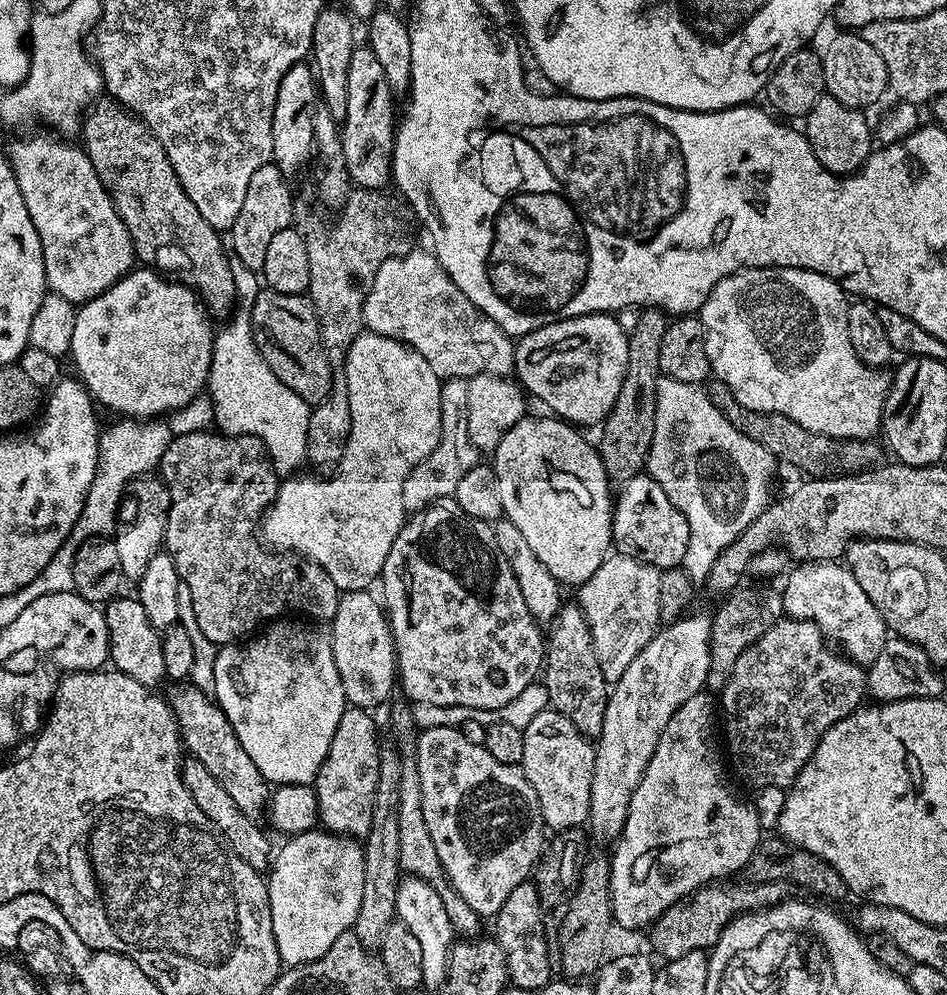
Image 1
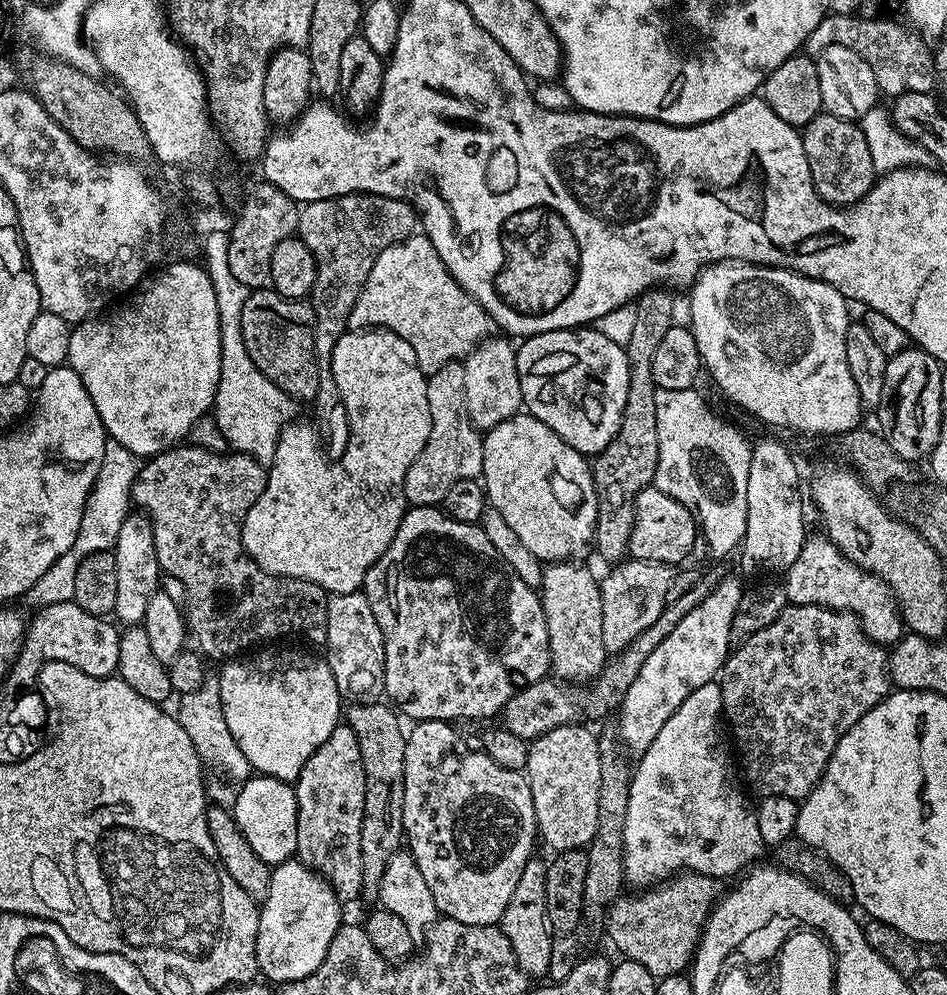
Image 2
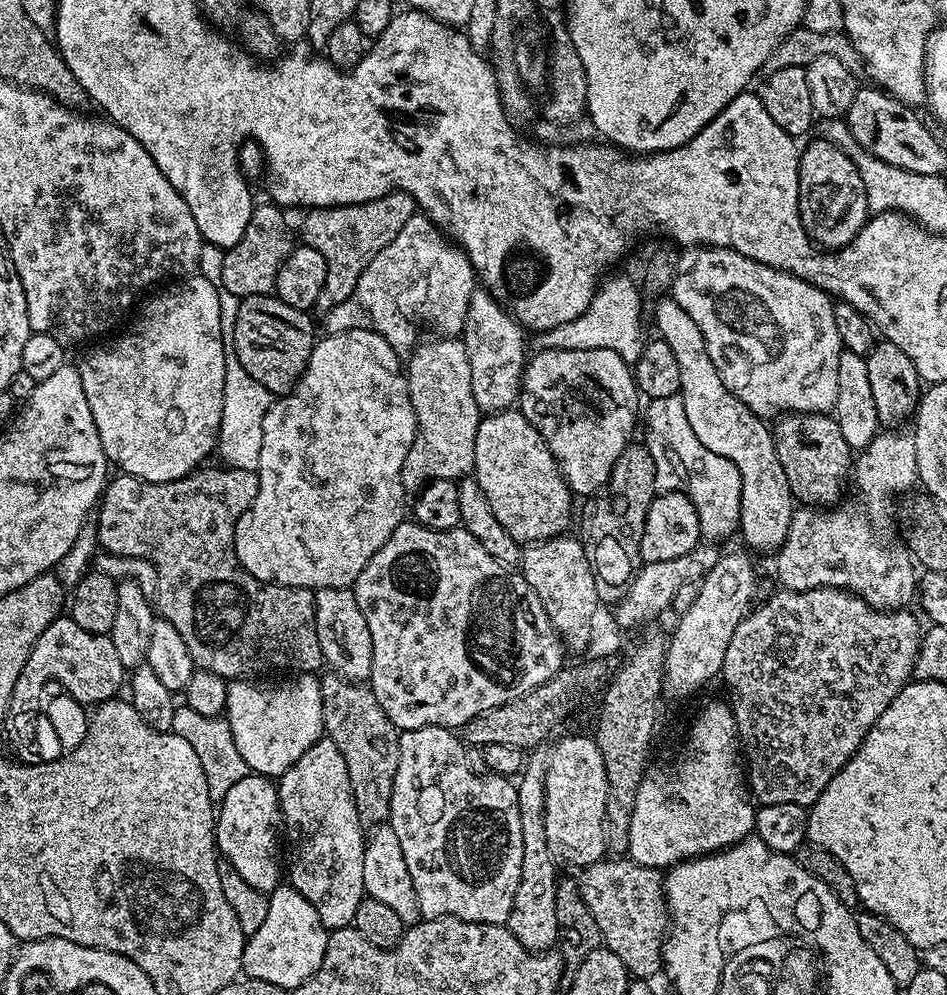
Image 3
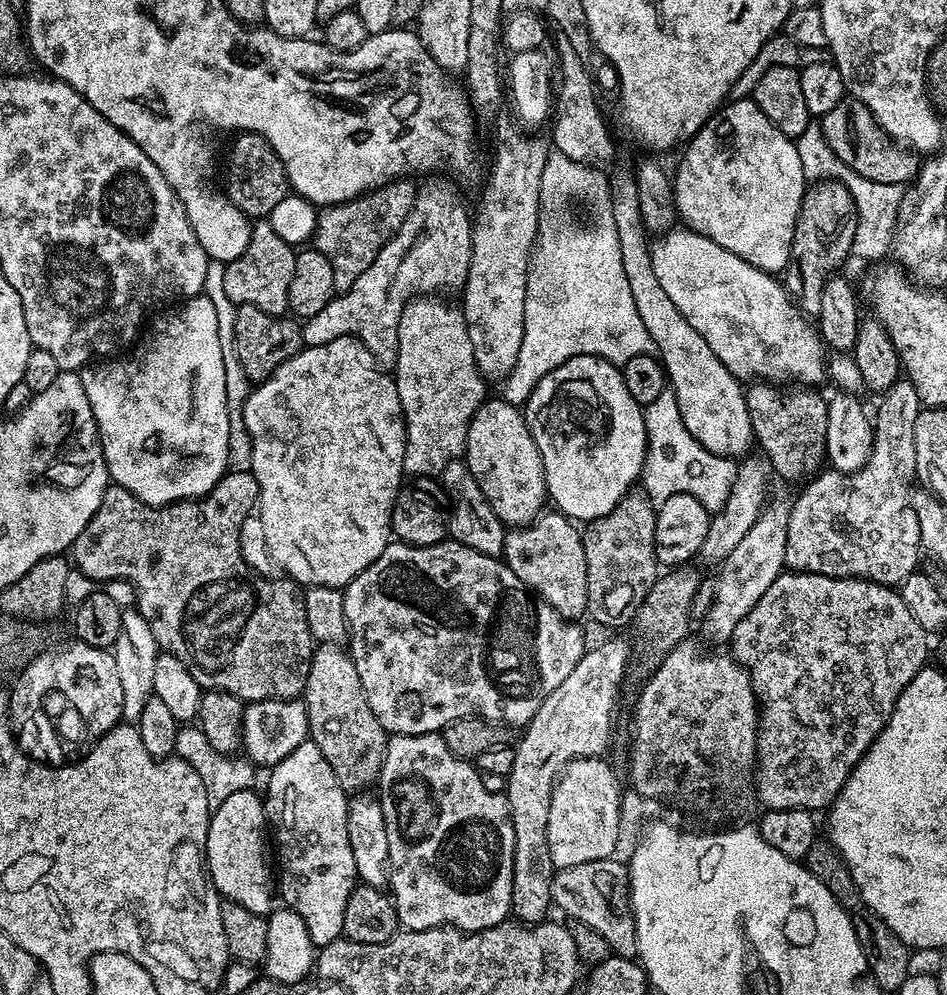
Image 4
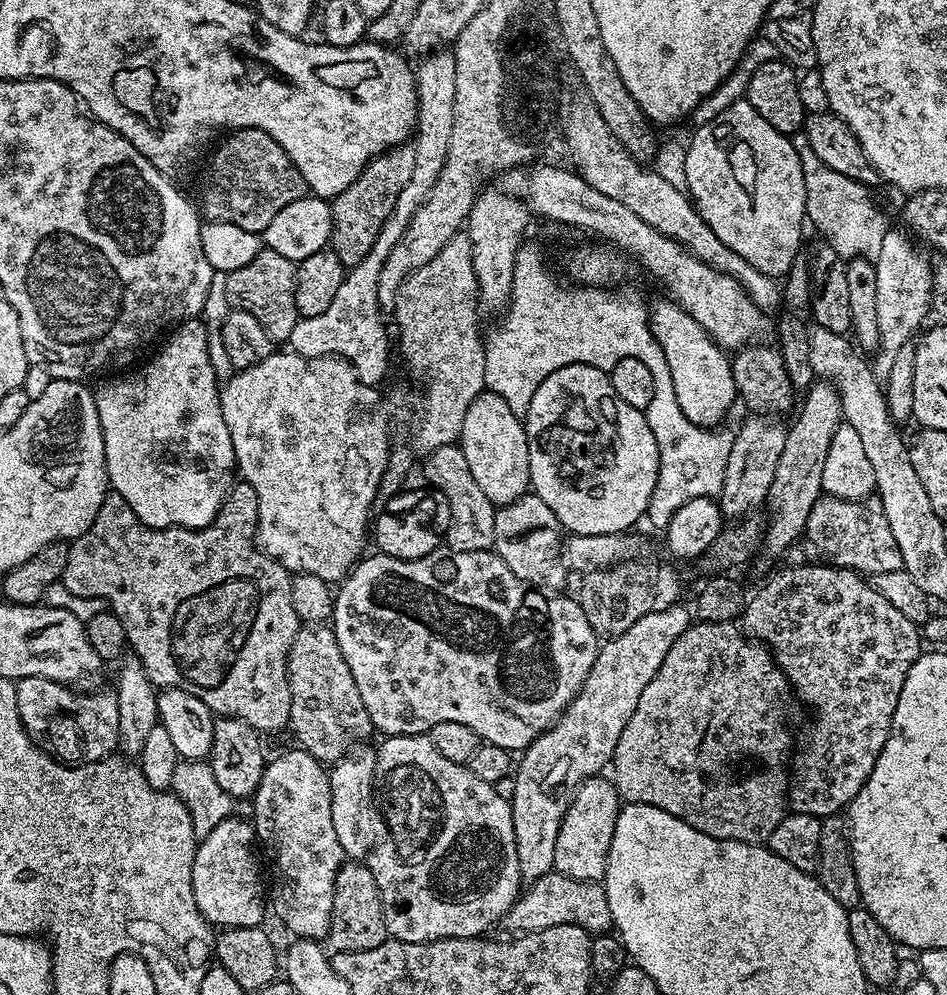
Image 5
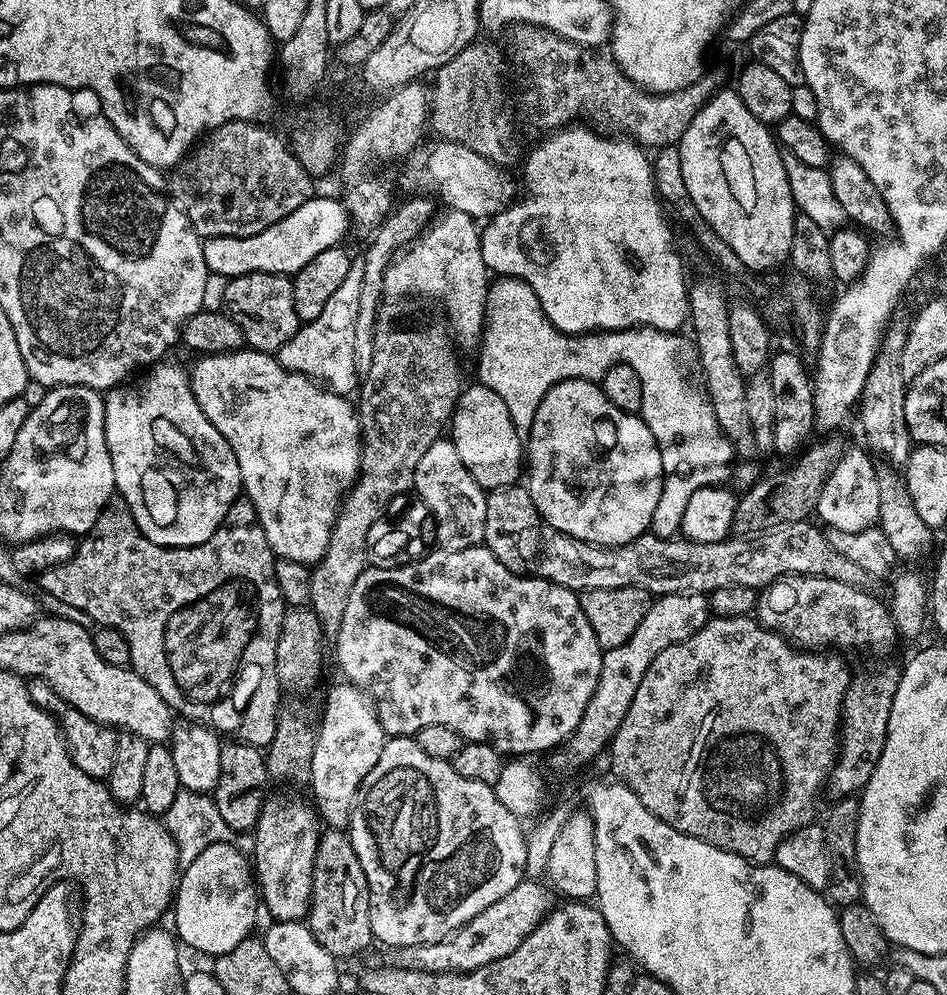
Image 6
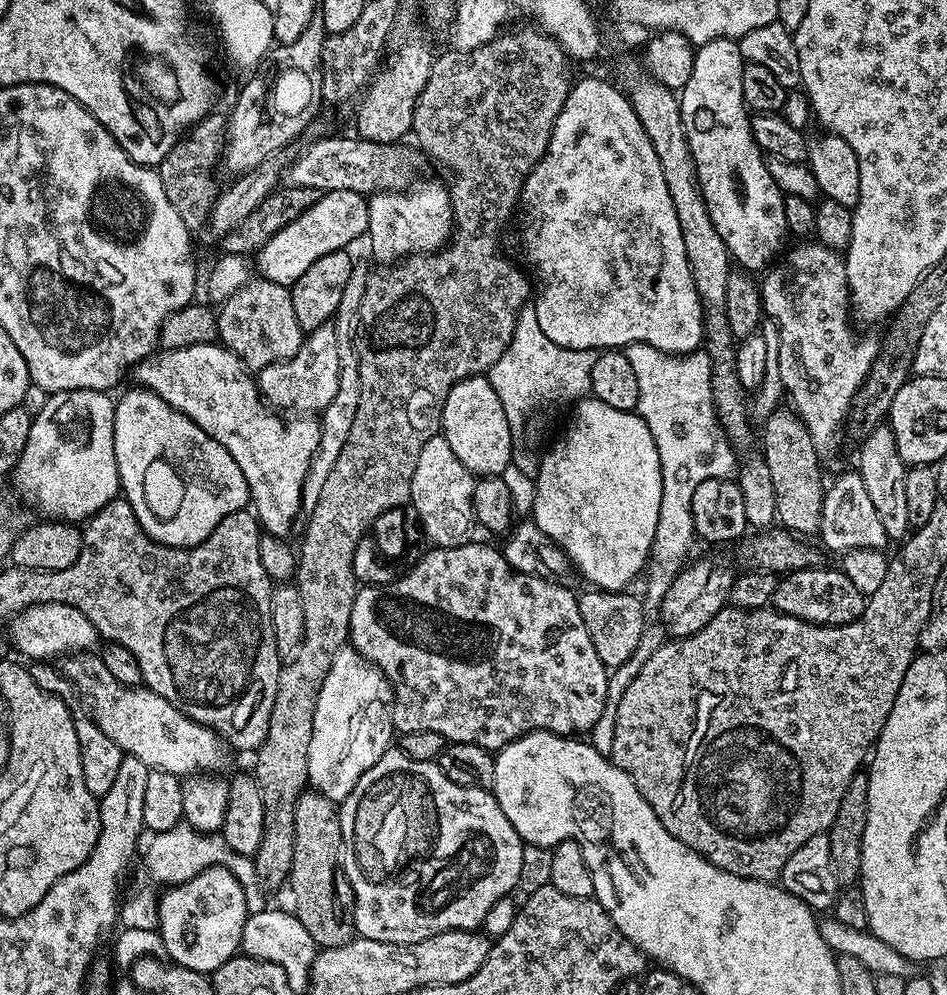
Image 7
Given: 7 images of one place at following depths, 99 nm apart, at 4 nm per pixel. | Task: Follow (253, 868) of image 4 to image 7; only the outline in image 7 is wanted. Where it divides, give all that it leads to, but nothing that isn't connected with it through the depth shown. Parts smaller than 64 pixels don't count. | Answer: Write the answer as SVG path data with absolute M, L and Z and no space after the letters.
M210 867L185 884L169 887L158 904L158 929L172 964L211 974L241 951L243 927L249 912L239 879L228 868Z

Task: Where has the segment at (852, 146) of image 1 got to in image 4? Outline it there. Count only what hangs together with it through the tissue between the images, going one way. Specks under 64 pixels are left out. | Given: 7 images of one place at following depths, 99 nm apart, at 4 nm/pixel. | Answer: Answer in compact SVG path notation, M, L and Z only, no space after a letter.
M813 183L804 194L791 239L791 256L784 271L784 285L800 311L814 318L819 311L822 290L831 275L851 257L858 224L858 210L853 196L842 183Z

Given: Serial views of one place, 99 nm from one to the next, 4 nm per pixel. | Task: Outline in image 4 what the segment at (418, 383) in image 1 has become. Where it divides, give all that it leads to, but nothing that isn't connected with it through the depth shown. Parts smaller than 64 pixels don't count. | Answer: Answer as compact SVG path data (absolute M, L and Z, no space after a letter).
M354 336L334 338L334 342L326 342L322 346L305 346L298 354L291 356L278 370L271 372L265 380L259 381L249 391L242 409L244 428L248 431L250 446L252 447L252 477L260 487L258 501L258 516L260 512L260 532L264 535L264 544L268 547L268 554L273 562L281 568L283 575L289 580L295 580L301 586L316 585L318 587L334 587L341 590L348 587L348 583L366 566L370 566L386 550L386 546L393 539L392 508L396 504L396 497L402 491L400 479L405 479L404 455L406 454L406 422L402 402L398 398L398 386L391 375L388 376L383 367L376 363L370 350L361 340Z

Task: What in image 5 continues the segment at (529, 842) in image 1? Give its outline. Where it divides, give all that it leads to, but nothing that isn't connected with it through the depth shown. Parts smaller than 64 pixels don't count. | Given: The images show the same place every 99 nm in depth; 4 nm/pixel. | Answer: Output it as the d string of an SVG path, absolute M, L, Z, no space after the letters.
M427 735L423 736L389 736L381 739L376 748L376 779L374 796L378 801L381 816L384 817L386 835L372 849L366 863L372 869L374 882L382 902L382 914L386 918L386 930L393 940L402 942L426 942L427 940L445 940L446 938L466 938L467 936L483 937L492 923L503 921L510 906L522 891L522 881L518 870L518 850L514 846L514 822L512 805L505 797L496 793L495 787L474 774L463 764L455 764L435 749Z

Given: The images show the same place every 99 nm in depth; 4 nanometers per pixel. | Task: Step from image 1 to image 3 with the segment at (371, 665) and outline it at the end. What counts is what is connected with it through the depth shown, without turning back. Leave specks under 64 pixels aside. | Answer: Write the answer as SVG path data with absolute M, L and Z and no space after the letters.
M324 587L315 591L315 630L324 663L335 675L352 683L367 681L373 660L372 643L351 587Z

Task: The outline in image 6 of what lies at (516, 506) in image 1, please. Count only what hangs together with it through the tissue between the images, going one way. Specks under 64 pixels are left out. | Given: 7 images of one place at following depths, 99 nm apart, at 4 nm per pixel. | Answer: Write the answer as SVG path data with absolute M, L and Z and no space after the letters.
M479 382L473 383L473 388L465 387L461 391L460 397L456 400L456 408L452 411L450 421L450 439L454 450L458 450L458 455L462 458L462 466L470 470L474 482L478 482L485 490L501 488L502 486L513 486L516 480L521 479L522 463L526 458L525 445L520 440L515 429L514 422L511 421L510 412L502 402L498 394Z

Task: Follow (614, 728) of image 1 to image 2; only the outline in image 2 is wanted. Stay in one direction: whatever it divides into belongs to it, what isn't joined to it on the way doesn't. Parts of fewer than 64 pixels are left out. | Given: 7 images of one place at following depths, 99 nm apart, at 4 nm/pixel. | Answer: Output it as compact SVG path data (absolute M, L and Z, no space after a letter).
M732 574L725 575L710 596L704 602L698 602L698 606L694 606L694 610L690 610L690 614L686 614L670 634L666 634L658 650L646 658L642 670L638 670L638 678L634 678L630 690L626 690L626 698L618 709L618 739L629 753L645 752L650 742L658 738L658 730L662 730L670 714L674 714L674 710L678 710L678 706L682 706L698 686L711 684L719 677L720 667L730 651L728 643L732 644L734 640L731 622L743 592L742 584Z

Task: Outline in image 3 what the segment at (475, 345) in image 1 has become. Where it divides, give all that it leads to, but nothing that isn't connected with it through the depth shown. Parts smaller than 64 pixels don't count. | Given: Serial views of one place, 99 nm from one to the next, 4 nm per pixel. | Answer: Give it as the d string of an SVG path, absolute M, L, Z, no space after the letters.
M417 214L410 218L410 222L406 222L406 226L402 226L402 230L398 230L398 238L394 238L390 246L378 250L374 262L362 270L362 278L358 278L354 294L350 294L346 302L338 302L338 306L326 313L323 331L345 332L355 328L370 330L374 334L382 334L382 338L390 342L395 352L408 354L418 343L416 324L429 324L436 331L433 333L444 338L459 337L464 331L471 294L477 288L478 277L468 260L468 253L453 243L427 216Z

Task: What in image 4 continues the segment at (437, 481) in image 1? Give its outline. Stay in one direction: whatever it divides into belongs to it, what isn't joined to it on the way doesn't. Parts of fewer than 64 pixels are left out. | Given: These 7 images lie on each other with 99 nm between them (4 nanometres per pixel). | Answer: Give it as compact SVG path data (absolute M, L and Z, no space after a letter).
M436 294L411 300L398 322L394 379L406 422L404 470L409 477L439 477L451 460L463 457L470 422L486 399L486 381L475 365L461 309L444 300Z

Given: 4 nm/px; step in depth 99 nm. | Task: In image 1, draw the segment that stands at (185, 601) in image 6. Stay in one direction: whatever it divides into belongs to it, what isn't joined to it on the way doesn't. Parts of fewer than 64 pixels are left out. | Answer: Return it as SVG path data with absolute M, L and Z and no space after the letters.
M211 431L184 432L181 436L180 433L173 435L172 440L166 446L166 454L162 454L158 465L159 475L163 479L164 487L168 489L168 529L164 531L163 547L170 554L170 558L174 558L174 566L180 575L180 582L190 586L194 604L194 617L198 620L199 629L206 634L210 642L217 646L223 646L237 643L238 638L251 637L261 626L281 618L307 618L312 622L320 622L316 620L332 621L338 611L342 593L338 586L334 586L330 574L326 574L326 570L322 570L322 566L313 564L303 558L296 559L291 555L281 554L279 551L269 550L258 535L260 522L264 519L264 513L268 511L273 498L276 497L281 482L276 465L268 457L266 446L256 436L226 436L219 431Z

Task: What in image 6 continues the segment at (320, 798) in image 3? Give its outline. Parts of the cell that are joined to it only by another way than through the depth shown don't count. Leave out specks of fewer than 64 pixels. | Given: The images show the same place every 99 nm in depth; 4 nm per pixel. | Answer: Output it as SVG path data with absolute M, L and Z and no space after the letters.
M296 796L265 799L254 829L254 876L262 902L269 907L275 921L303 921L312 901L312 871L322 835L322 821L315 807L305 800Z

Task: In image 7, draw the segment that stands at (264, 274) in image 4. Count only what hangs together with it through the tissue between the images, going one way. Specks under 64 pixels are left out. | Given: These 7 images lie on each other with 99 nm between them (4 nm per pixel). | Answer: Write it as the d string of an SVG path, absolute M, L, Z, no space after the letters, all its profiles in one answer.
M253 278L219 305L216 317L219 343L229 348L249 370L259 370L298 354L305 332L298 326L291 291L278 282Z

